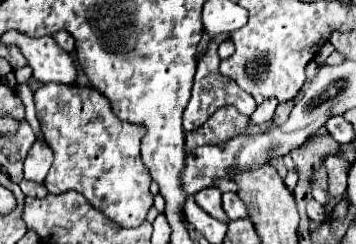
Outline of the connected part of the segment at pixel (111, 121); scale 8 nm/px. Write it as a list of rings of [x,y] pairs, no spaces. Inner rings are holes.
[[[45,84],[35,92],[35,108],[37,118],[41,122],[41,132],[45,142],[55,154],[53,166],[45,178],[45,186],[51,194],[63,194],[69,190],[81,192],[97,210],[101,210],[109,220],[117,222],[121,228],[139,226],[149,208],[153,206],[153,194],[149,192],[151,174],[141,160],[141,136],[145,128],[137,128],[133,124],[119,122],[109,108],[109,102],[95,88],[81,86],[63,86],[63,84]]]

